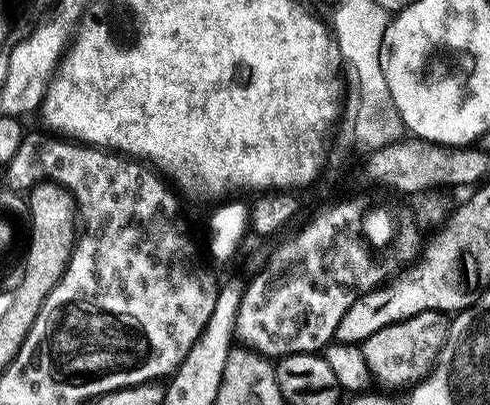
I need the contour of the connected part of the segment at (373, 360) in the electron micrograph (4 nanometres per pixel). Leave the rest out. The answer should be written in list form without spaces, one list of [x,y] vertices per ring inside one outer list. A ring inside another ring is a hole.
[[[425,310],[411,318],[400,320],[391,326],[372,332],[361,343],[362,355],[368,364],[371,375],[386,386],[413,387],[430,372],[437,358],[437,353],[445,342],[448,318],[437,310]]]

